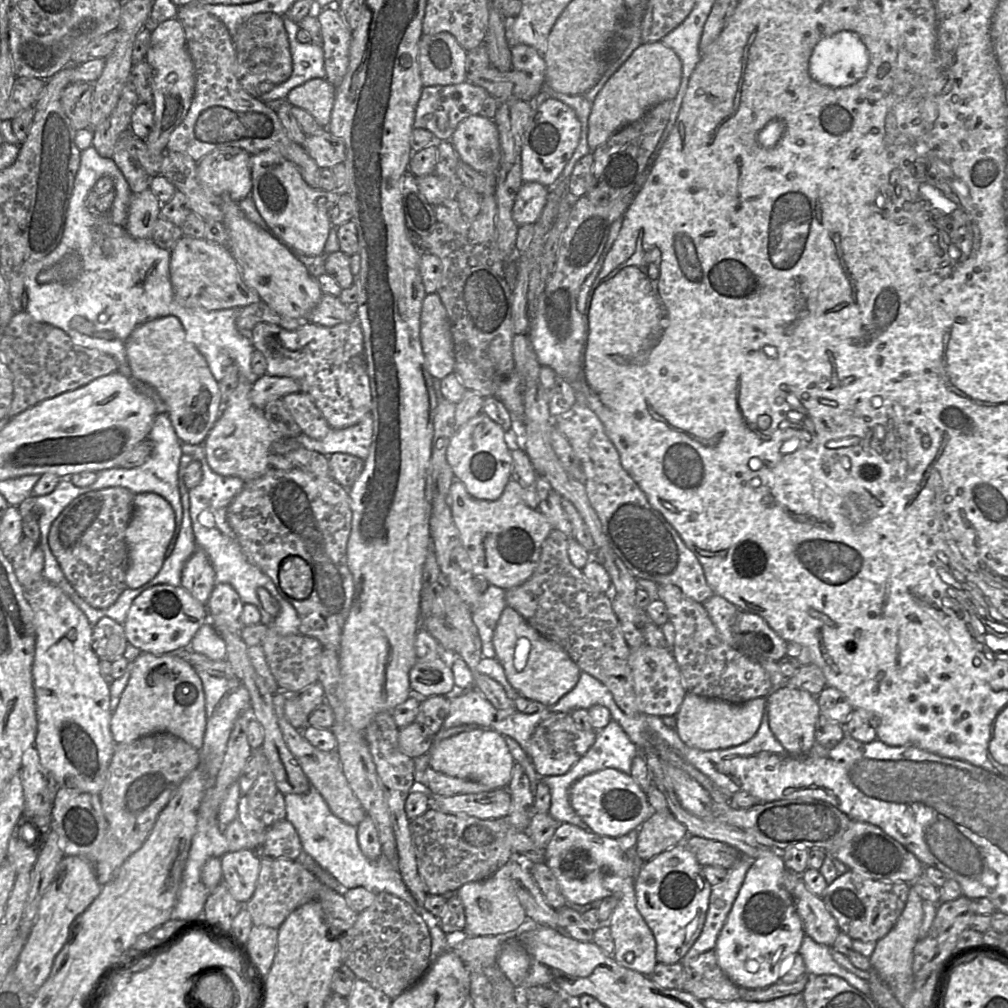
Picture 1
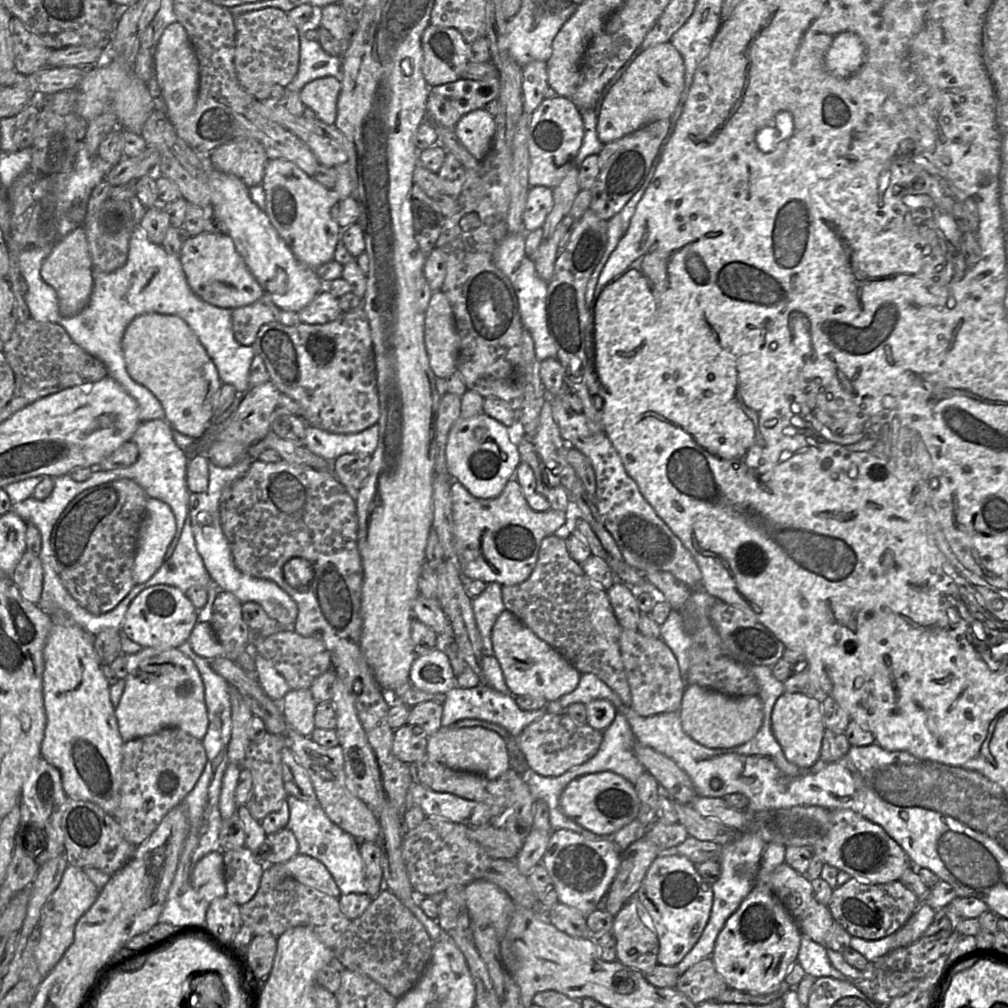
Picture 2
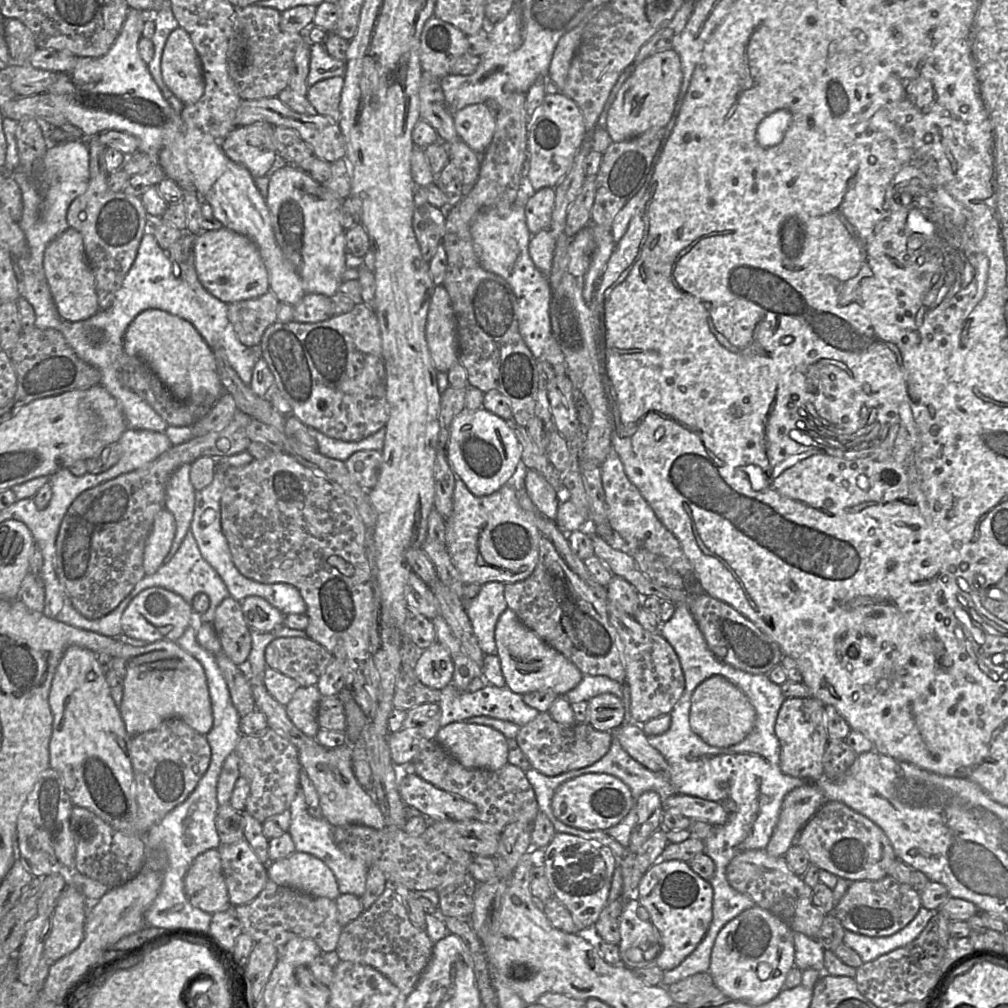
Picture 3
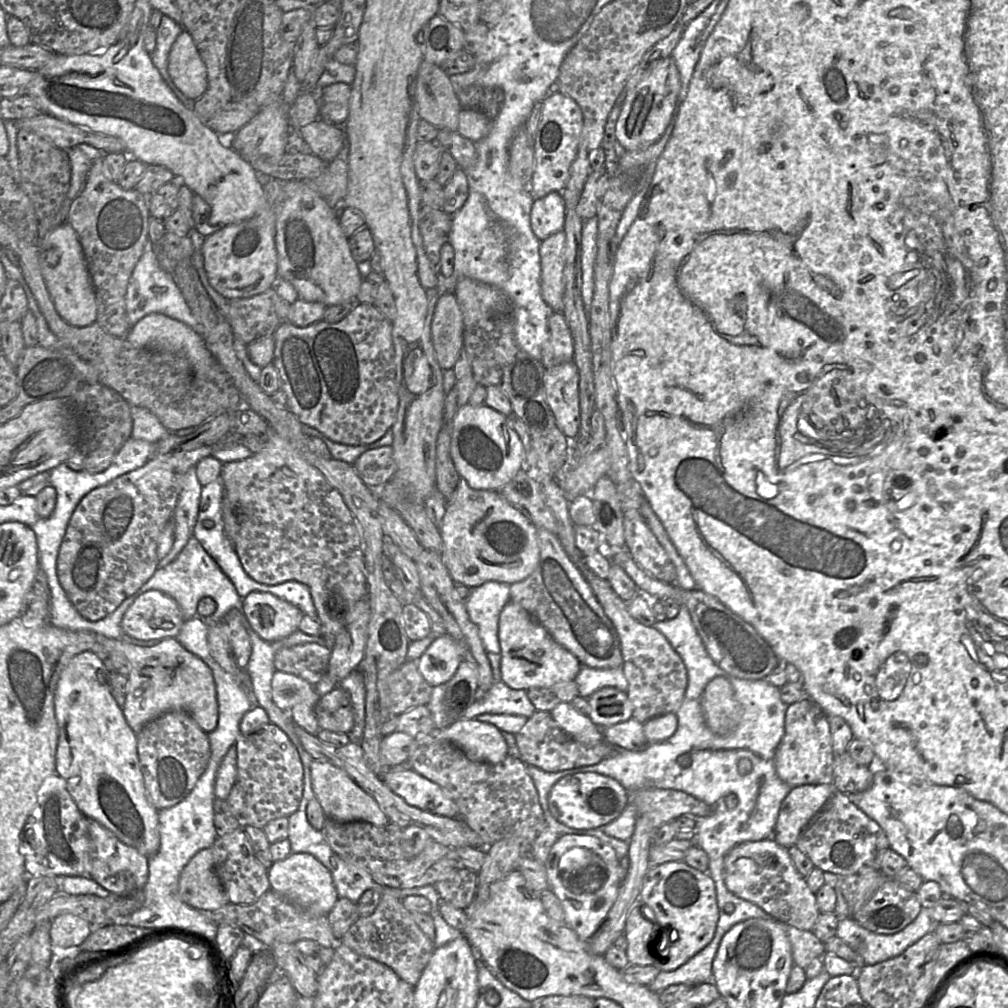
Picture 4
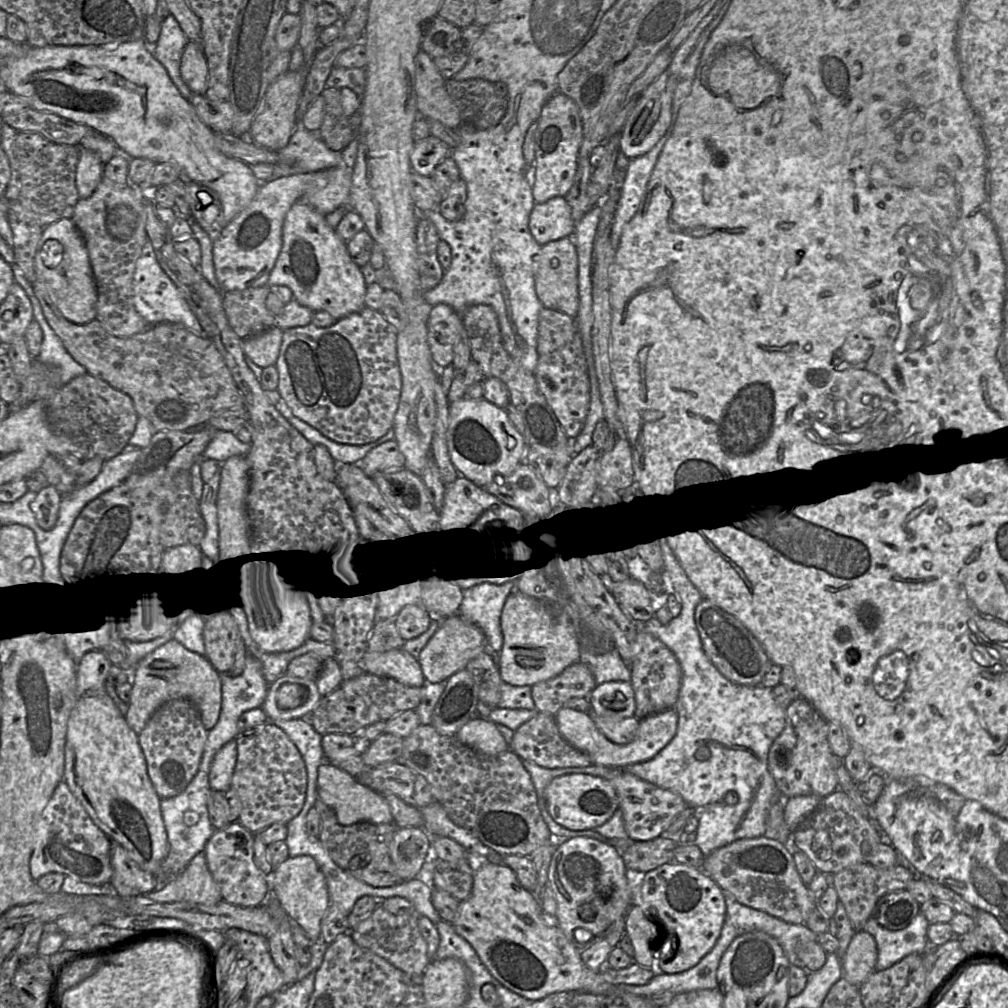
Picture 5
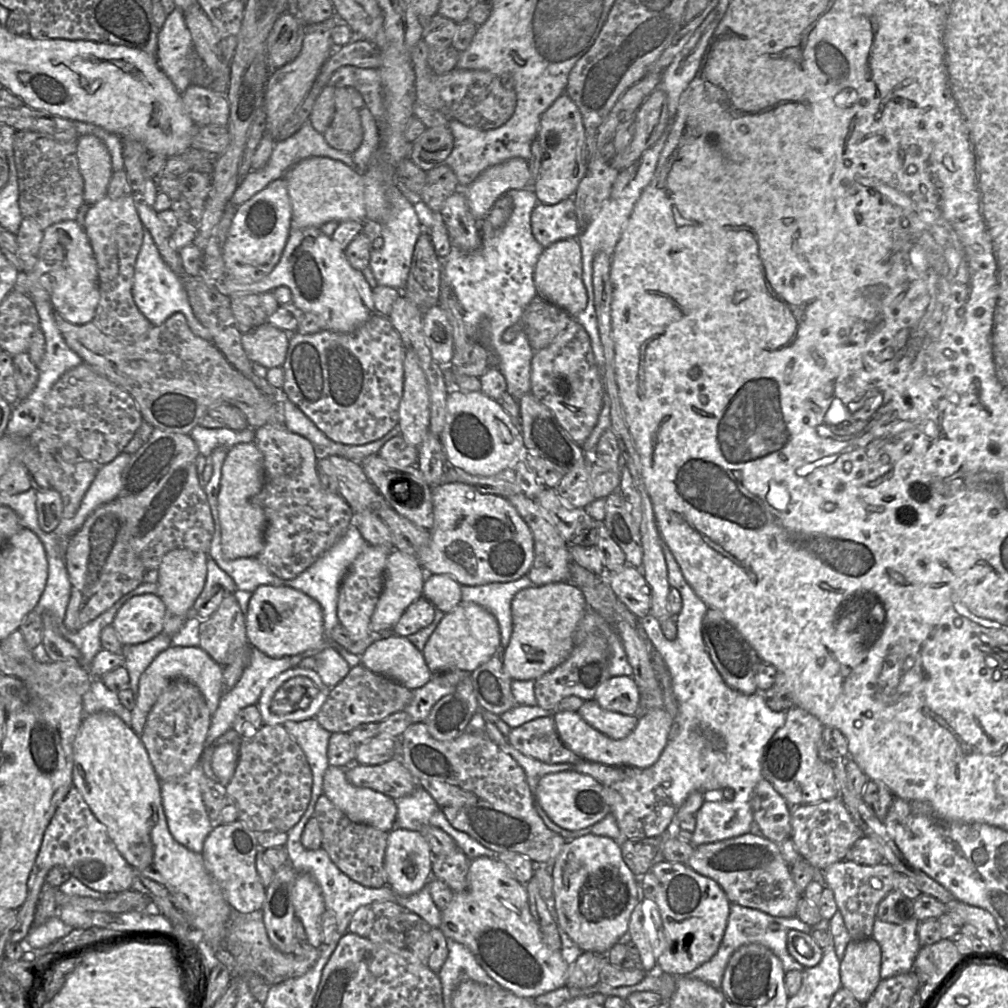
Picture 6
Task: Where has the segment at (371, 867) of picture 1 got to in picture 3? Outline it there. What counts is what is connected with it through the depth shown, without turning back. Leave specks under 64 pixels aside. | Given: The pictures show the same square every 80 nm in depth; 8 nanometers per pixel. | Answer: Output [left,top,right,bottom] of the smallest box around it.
[288,789,369,898]

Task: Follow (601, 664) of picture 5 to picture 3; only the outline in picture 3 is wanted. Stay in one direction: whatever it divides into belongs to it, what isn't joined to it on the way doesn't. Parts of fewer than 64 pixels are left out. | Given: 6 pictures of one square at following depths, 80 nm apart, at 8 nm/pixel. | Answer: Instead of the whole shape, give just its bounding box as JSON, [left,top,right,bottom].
[563,674,623,704]

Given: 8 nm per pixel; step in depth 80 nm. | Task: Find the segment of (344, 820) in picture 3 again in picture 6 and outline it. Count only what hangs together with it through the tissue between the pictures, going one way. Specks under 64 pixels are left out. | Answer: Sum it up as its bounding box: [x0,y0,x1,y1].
[323,766,397,833]

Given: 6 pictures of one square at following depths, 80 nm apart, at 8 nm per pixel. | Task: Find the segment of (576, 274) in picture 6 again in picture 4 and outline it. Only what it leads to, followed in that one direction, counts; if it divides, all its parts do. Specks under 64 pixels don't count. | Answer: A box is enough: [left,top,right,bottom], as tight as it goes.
[540,231,564,312]

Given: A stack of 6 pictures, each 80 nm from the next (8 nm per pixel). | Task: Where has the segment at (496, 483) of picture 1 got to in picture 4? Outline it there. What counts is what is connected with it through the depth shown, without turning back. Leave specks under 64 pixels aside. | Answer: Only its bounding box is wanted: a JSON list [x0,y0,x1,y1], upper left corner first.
[450,403,525,491]

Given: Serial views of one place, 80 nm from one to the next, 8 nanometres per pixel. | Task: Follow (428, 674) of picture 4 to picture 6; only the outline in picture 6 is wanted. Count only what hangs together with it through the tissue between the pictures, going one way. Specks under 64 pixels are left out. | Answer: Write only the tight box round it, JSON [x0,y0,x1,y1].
[422,602,501,675]

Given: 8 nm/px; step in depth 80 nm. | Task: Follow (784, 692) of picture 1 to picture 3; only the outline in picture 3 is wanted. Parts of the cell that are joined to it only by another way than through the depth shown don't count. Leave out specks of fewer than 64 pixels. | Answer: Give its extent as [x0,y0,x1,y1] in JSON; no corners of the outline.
[775,697,829,782]

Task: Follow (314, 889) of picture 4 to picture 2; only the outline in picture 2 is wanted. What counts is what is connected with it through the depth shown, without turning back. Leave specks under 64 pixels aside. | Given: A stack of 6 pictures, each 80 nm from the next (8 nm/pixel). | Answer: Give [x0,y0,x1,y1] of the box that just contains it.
[283,853,341,898]

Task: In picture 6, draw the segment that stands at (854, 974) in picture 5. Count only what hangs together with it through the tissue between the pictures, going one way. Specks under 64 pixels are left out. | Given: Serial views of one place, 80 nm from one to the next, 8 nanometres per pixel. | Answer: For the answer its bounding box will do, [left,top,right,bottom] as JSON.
[840,940,882,1005]

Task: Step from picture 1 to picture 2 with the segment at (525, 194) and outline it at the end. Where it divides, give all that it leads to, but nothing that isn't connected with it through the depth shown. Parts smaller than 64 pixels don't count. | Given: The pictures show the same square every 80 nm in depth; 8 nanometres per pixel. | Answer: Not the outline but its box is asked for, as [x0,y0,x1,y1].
[523,186,553,232]

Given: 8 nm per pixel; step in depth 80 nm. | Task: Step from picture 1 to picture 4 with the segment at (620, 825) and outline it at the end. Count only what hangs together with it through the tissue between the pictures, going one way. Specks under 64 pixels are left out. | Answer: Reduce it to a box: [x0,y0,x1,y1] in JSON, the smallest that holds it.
[548,773,629,830]

